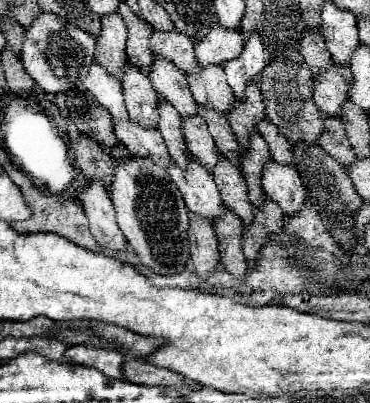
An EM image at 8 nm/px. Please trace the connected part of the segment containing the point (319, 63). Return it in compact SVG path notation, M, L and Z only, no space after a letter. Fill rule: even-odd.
M306 31L304 39L302 39L302 49L300 49L308 69L312 71L312 75L318 75L322 69L330 67L330 53L326 49L326 43L322 39L322 35L318 31Z

